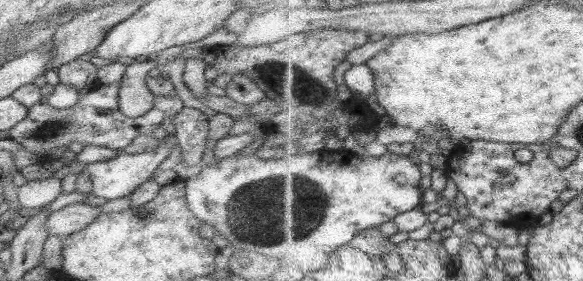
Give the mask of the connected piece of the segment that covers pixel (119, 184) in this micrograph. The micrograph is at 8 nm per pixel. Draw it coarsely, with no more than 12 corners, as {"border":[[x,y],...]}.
{"border":[[167,138],[155,150],[121,152],[86,164],[91,194],[111,201],[130,195],[171,154]]}

